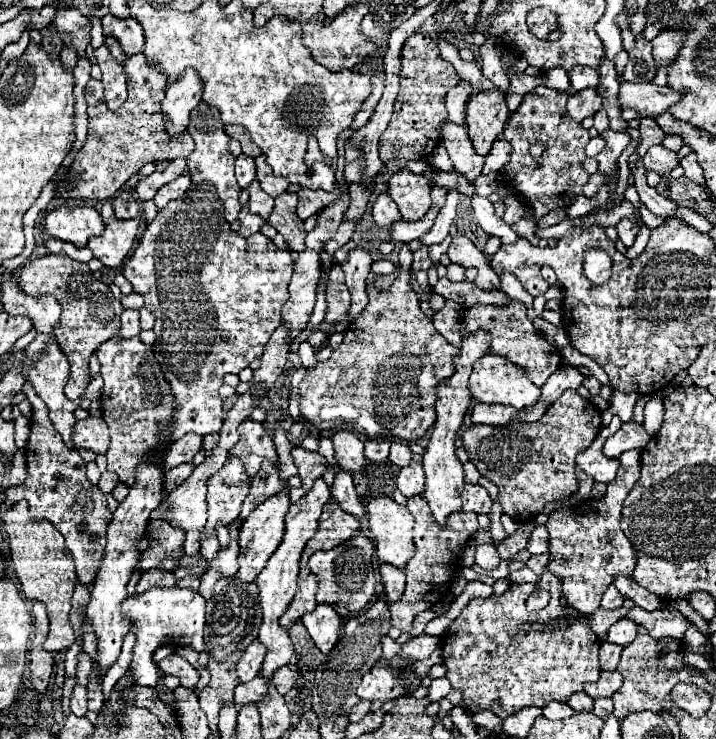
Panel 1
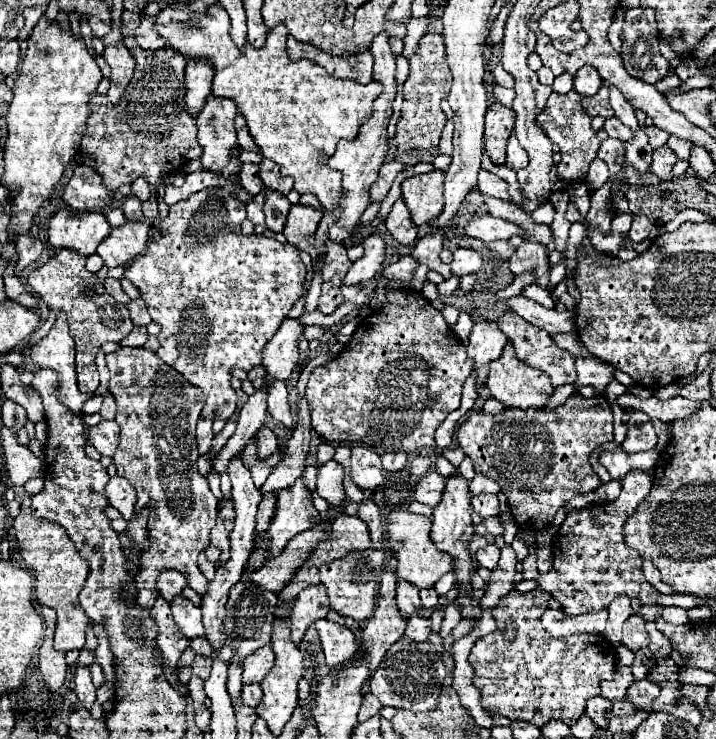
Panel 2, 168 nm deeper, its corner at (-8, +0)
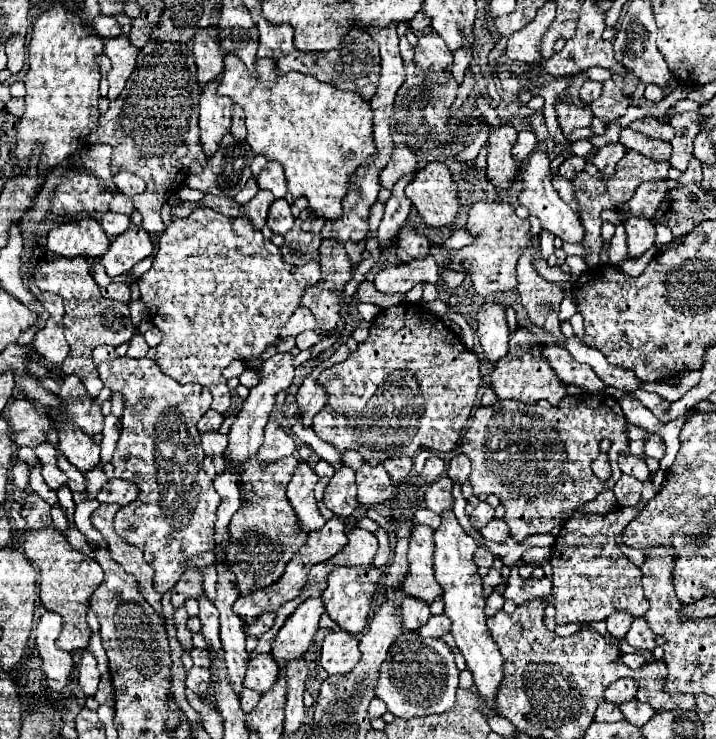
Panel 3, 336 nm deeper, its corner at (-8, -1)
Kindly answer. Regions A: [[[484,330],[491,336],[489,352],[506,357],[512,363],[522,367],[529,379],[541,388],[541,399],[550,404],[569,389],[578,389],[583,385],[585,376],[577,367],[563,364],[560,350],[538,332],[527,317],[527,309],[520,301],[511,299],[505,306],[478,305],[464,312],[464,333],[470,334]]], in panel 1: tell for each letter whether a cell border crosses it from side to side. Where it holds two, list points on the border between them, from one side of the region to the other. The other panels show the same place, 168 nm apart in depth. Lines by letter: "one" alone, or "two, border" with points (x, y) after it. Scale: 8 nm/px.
A: two, border (563, 365), (550, 376), (540, 387)

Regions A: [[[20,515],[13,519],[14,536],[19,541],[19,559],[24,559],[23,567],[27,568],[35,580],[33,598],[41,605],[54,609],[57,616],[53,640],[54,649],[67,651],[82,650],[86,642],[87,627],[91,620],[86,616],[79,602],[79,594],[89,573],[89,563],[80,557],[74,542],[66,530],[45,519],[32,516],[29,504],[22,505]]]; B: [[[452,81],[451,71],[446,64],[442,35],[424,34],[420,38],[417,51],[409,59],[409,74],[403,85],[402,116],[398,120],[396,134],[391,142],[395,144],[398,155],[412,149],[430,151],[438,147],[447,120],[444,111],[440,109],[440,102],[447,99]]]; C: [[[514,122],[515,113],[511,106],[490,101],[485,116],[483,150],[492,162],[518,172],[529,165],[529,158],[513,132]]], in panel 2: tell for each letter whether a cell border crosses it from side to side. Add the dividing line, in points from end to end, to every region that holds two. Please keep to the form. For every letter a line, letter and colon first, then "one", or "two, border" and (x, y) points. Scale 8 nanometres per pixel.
A: one
B: one
C: two, border (512, 131), (506, 140), (503, 163)

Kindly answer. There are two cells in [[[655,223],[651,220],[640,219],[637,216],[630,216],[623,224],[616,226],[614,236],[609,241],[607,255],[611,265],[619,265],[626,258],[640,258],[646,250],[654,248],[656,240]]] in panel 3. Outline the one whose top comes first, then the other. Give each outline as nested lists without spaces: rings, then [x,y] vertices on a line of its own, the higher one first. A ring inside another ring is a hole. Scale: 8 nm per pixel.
[[[630,216],[623,222],[626,232],[626,257],[640,258],[646,250],[654,248],[656,240],[655,223],[651,220],[640,219],[637,216]]]
[[[623,224],[616,226],[615,230],[614,236],[609,241],[610,246],[608,246],[607,255],[611,265],[618,266],[627,258],[626,232]]]

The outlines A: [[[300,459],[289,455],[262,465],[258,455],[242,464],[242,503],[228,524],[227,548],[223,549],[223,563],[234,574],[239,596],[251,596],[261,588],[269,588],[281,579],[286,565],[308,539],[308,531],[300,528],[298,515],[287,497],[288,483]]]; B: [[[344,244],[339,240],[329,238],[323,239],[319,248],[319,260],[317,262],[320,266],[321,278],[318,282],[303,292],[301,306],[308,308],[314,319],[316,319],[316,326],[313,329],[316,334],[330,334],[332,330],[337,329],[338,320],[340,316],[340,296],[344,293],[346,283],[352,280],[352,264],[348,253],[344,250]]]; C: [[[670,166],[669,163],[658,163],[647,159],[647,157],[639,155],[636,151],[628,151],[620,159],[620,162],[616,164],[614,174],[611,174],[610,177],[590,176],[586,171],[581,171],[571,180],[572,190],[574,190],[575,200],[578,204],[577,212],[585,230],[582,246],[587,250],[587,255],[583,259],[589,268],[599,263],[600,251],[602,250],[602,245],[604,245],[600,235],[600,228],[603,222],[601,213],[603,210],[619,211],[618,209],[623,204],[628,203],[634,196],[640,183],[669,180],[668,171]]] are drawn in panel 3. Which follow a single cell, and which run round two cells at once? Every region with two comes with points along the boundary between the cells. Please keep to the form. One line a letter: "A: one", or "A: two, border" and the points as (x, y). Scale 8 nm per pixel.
A: one
B: one
C: one

